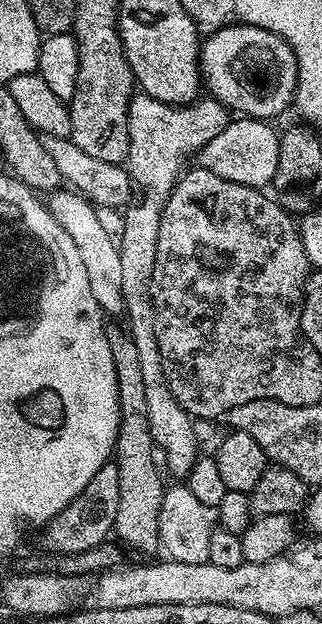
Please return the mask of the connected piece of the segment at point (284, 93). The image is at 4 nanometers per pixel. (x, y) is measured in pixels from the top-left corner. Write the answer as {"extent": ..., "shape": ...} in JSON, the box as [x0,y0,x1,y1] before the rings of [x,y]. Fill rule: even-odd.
{"extent":[201,22,297,116],"shape":[[[232,22],[201,44],[201,80],[212,97],[232,113],[279,116],[292,107],[297,86],[297,60],[280,36],[252,24]]]}

